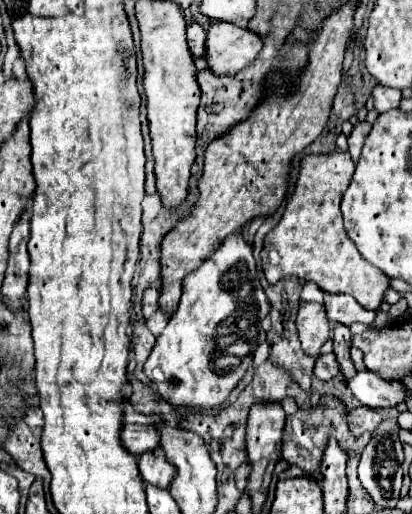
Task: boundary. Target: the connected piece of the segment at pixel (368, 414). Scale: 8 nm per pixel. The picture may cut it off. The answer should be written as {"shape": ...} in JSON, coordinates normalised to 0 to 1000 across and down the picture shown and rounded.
{"shape":[[[874,790],[864,798],[845,802],[845,833],[854,837],[859,848],[874,848],[879,840],[913,837],[913,829],[927,821],[927,809],[888,790]]]}

